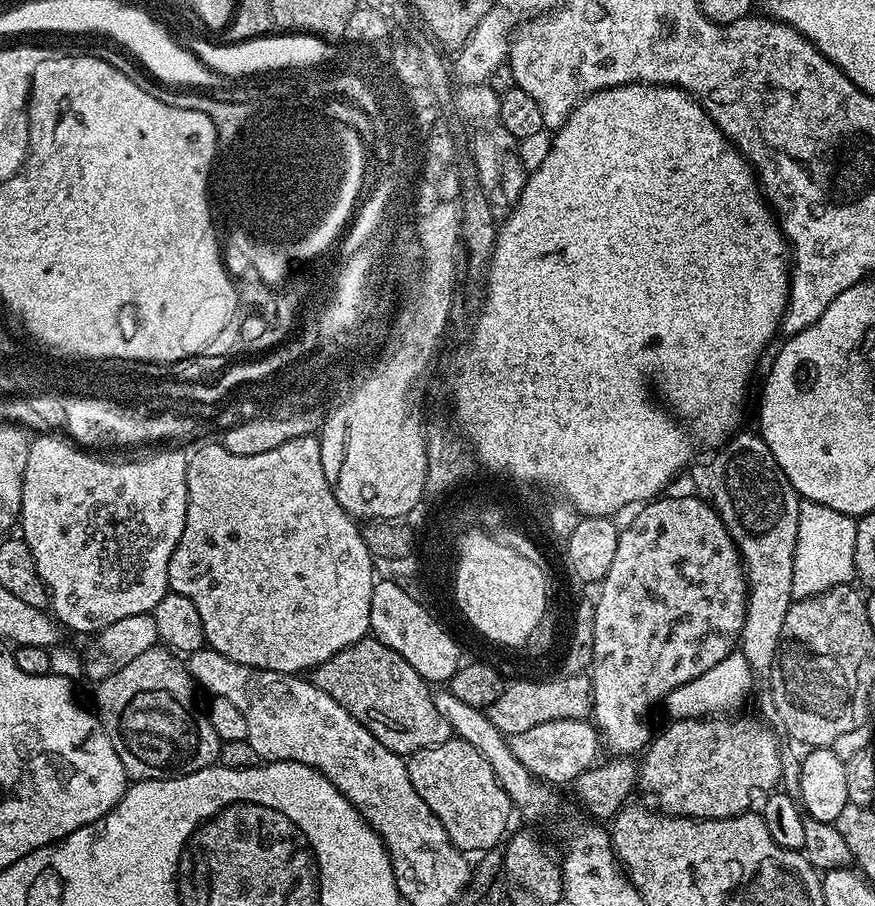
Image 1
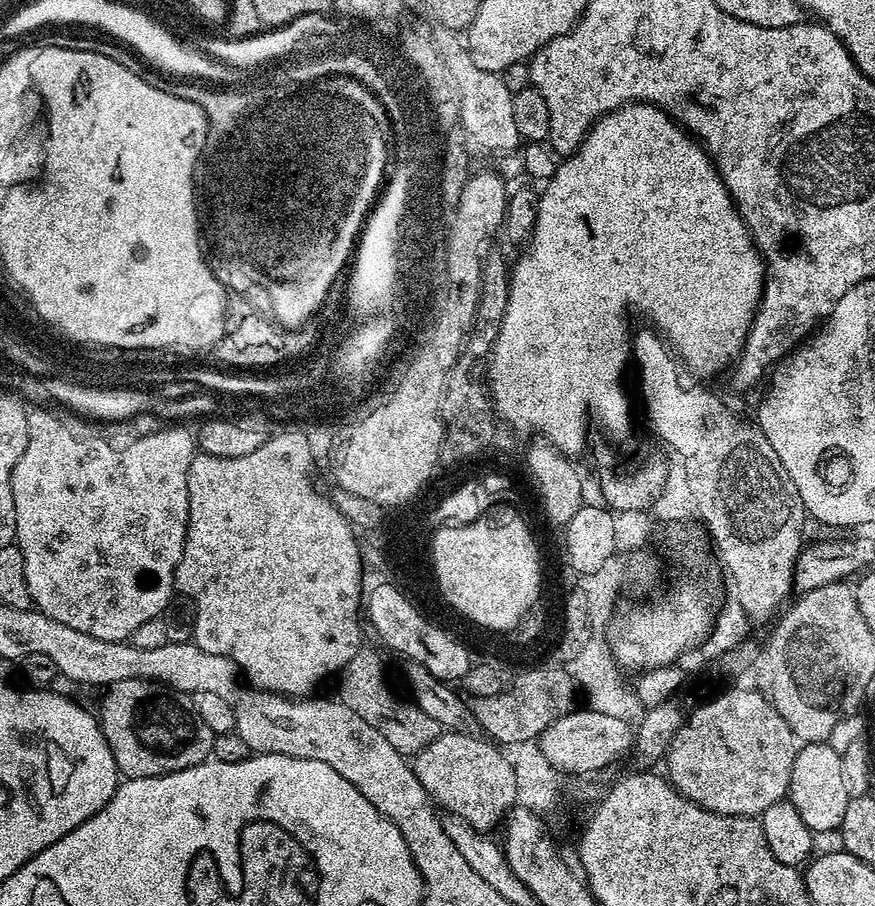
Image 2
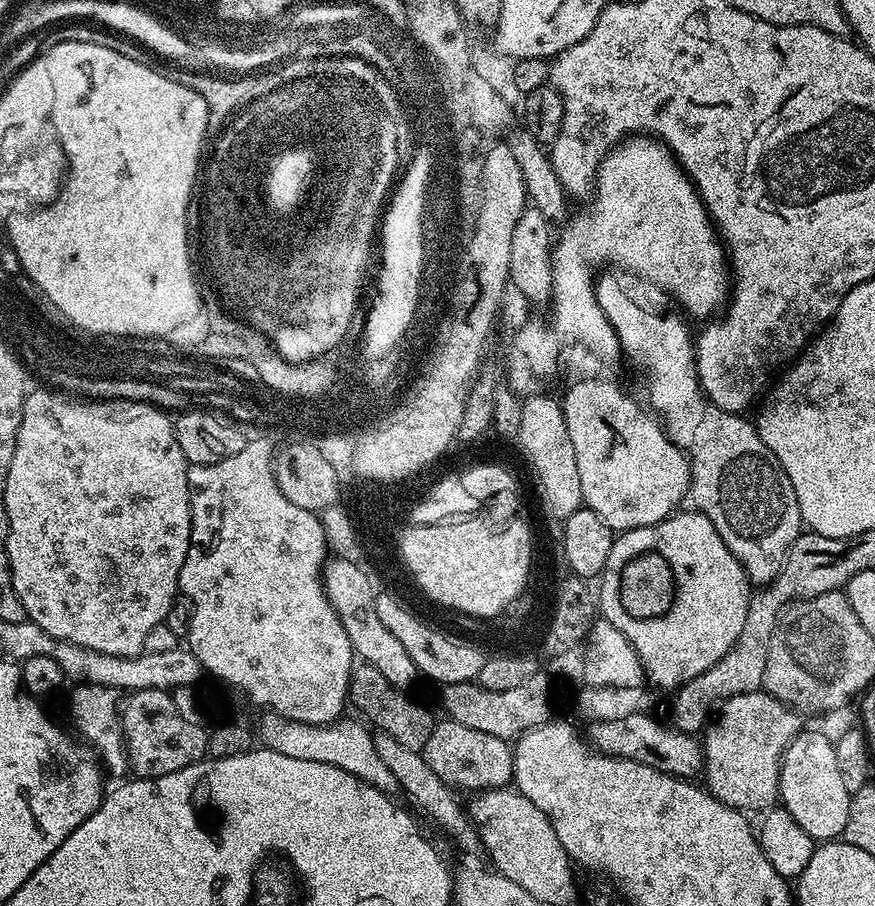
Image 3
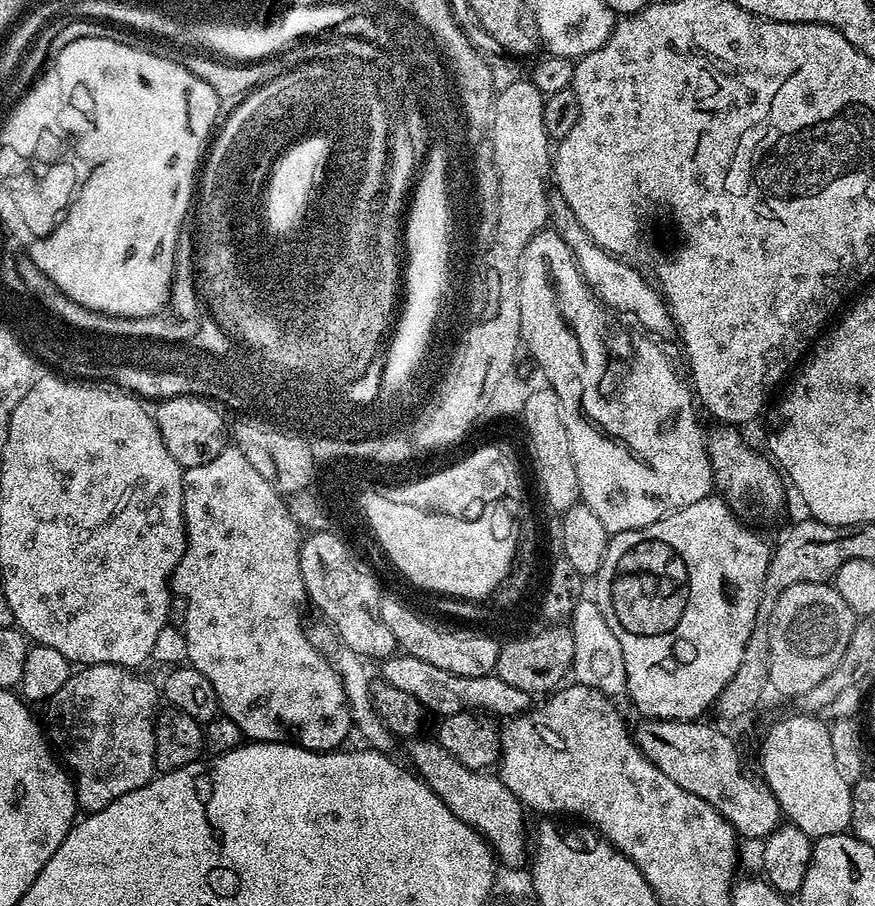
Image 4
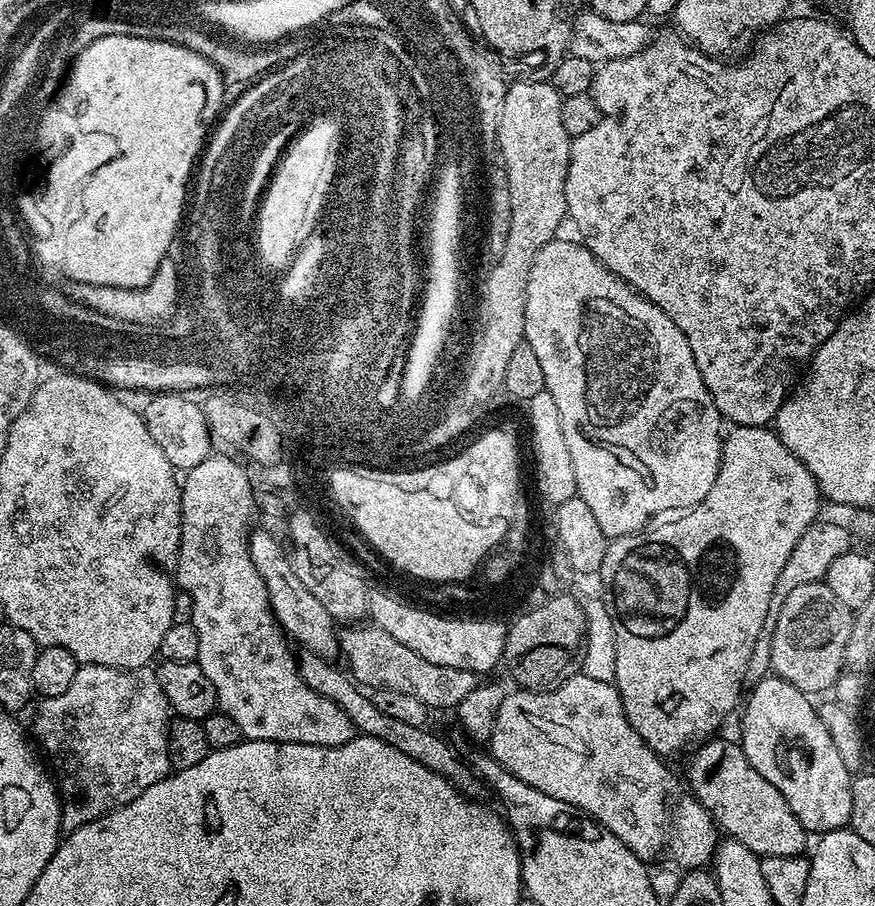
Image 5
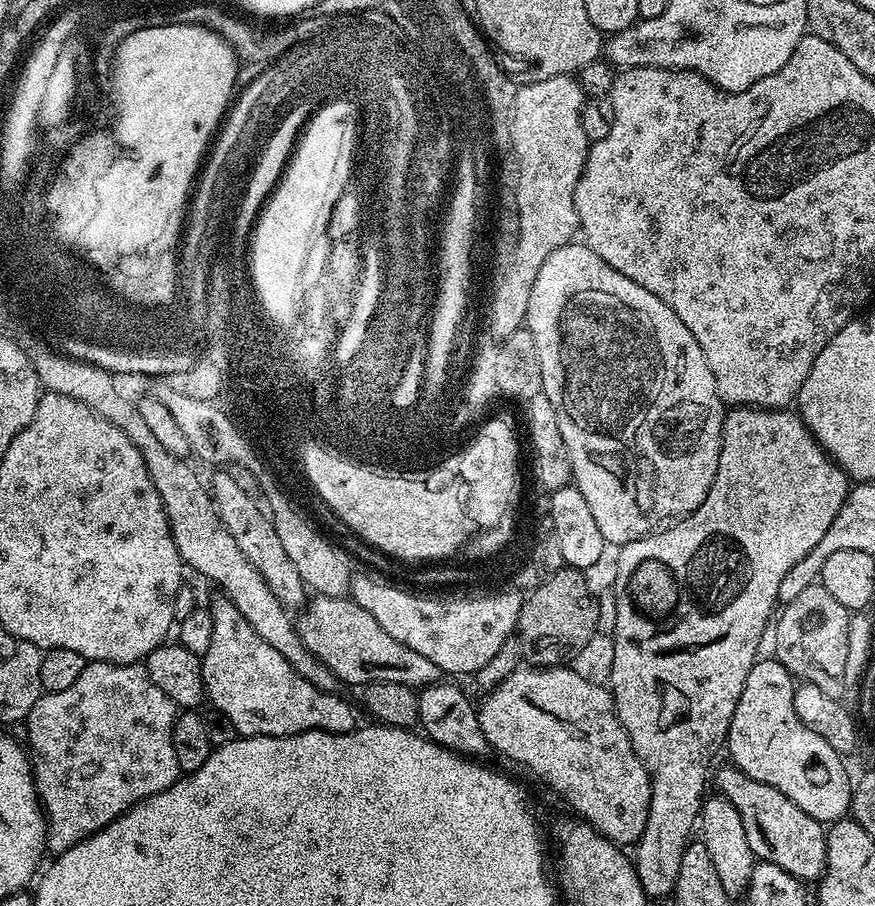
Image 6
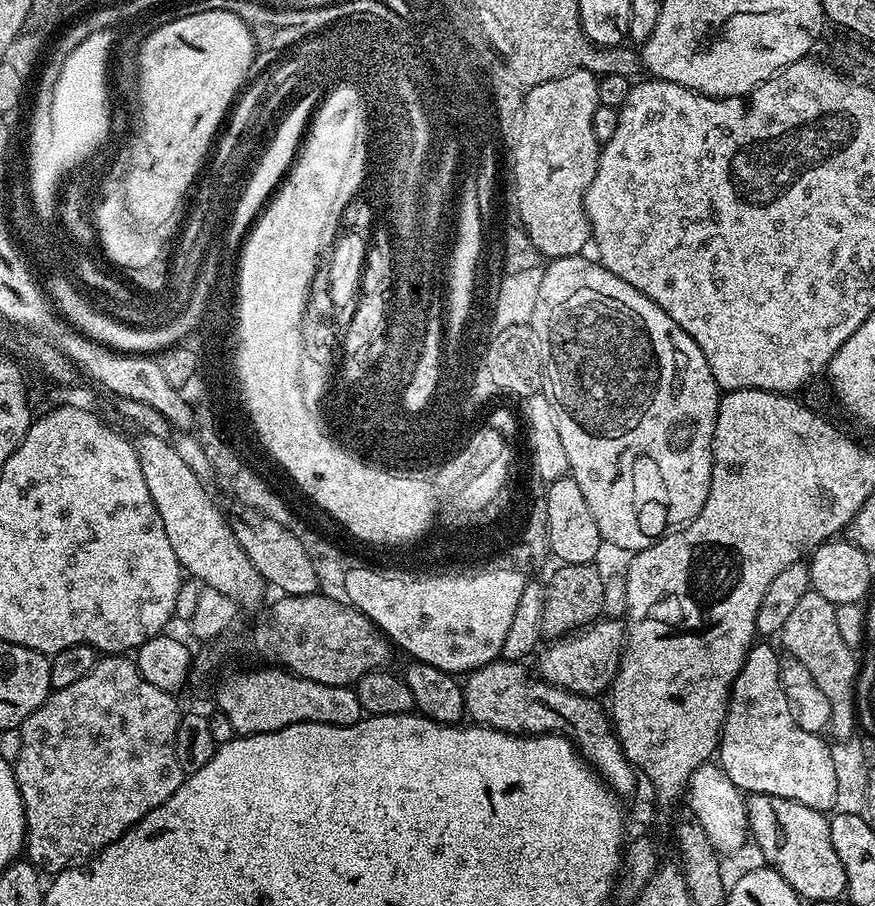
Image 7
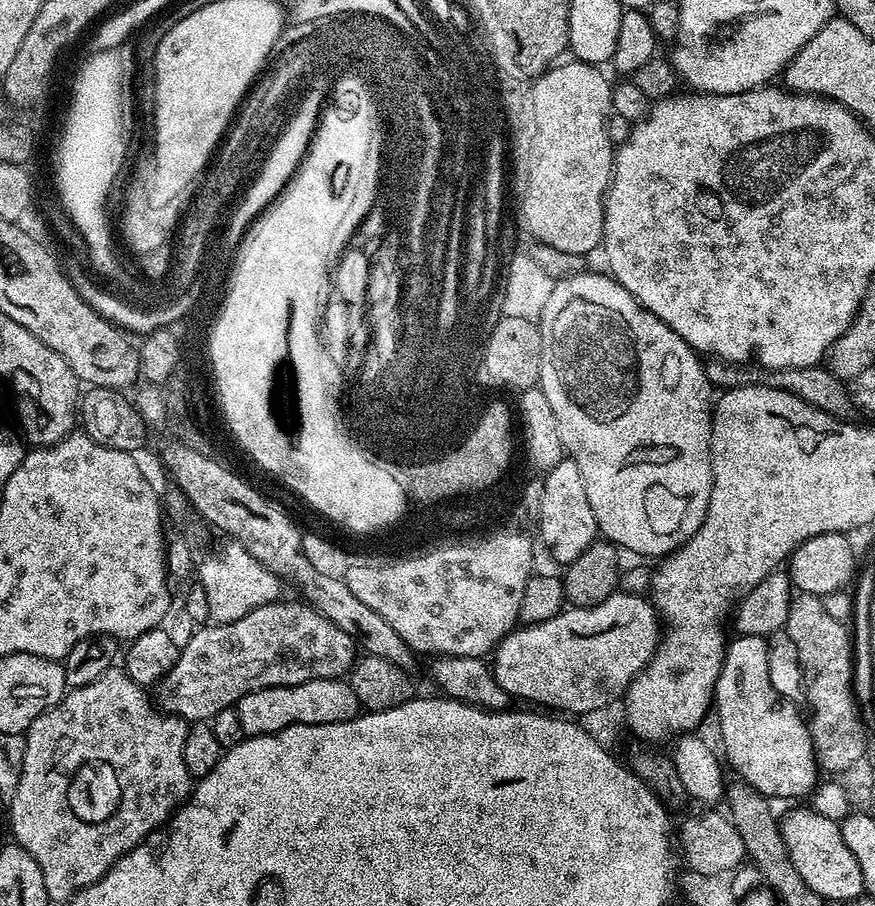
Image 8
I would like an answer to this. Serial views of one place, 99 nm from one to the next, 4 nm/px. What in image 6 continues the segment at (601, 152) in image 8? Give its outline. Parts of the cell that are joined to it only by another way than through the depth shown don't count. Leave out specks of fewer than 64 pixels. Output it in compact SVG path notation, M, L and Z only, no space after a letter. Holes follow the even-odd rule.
M575 75L555 76L545 80L532 78L529 84L521 83L514 94L512 112L516 119L511 120L510 129L511 136L516 136L515 152L520 152L520 164L524 164L524 180L520 180L520 220L524 220L524 229L516 249L516 263L512 264L508 276L504 276L504 284L500 284L500 292L495 293L495 303L490 308L491 326L494 334L501 338L525 327L530 290L534 290L534 278L538 278L542 262L546 262L554 250L577 239L580 223L574 206L574 190L578 186L578 178L584 169L590 147L590 141L582 128L585 103L584 91L580 89L580 81Z

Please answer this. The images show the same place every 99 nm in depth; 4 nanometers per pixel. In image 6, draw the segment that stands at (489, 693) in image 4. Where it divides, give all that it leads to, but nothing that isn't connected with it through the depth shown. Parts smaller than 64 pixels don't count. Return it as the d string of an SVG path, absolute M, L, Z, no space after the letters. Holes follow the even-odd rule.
M313 595L299 616L295 621L296 633L302 638L306 650L310 650L318 662L326 665L336 675L337 681L344 683L345 680L357 686L374 682L398 682L417 690L441 683L441 670L434 666L434 662L430 662L430 658L390 638L390 634L378 626L376 619L348 596Z

